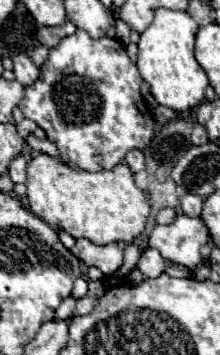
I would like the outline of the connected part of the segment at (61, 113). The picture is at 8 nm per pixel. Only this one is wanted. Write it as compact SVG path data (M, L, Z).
M77 29L49 51L47 61L41 65L39 79L25 89L19 109L47 133L47 139L57 145L67 163L73 163L85 171L113 169L123 161L127 151L145 149L155 133L155 119L141 97L139 85L141 75L117 39L91 39L83 29Z

